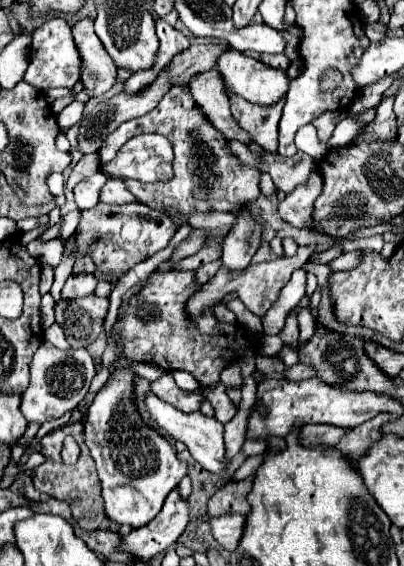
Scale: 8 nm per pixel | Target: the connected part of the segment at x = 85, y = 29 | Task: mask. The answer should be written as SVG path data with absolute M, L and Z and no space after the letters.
M81 18L73 24L73 38L79 46L83 58L83 74L81 82L89 90L91 96L99 96L107 92L115 84L117 66L107 58L103 44L99 42L93 30L93 18Z

